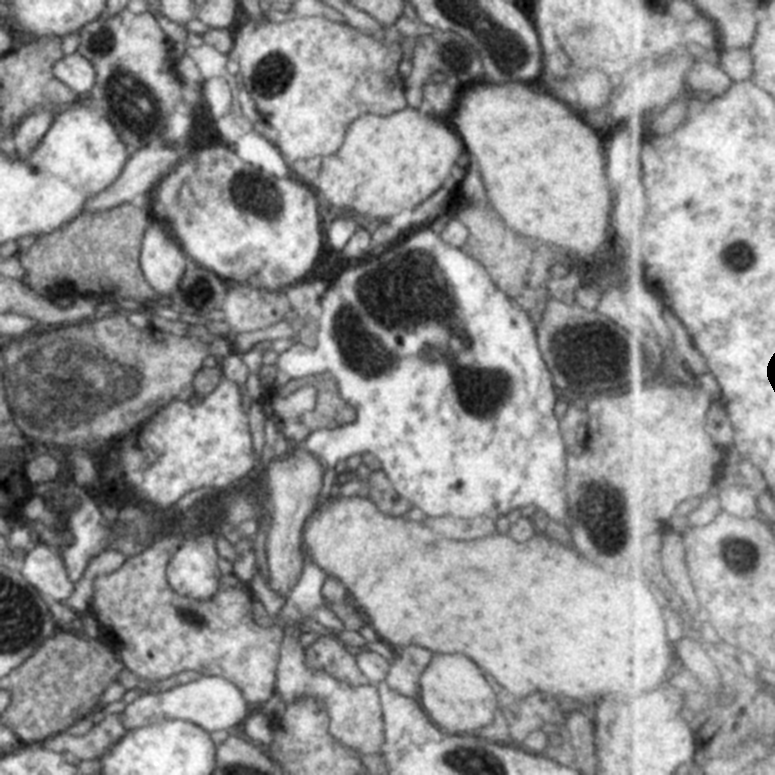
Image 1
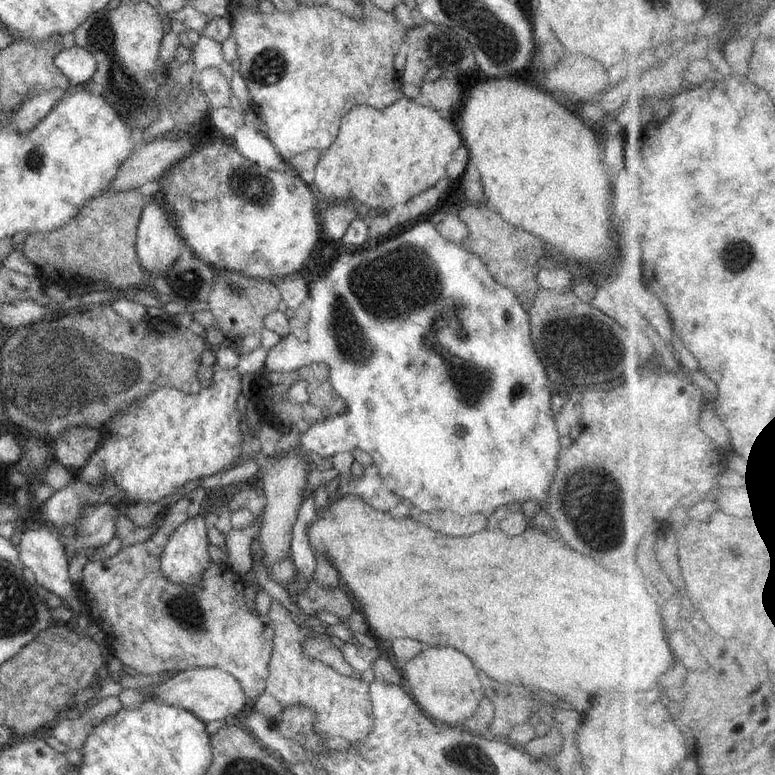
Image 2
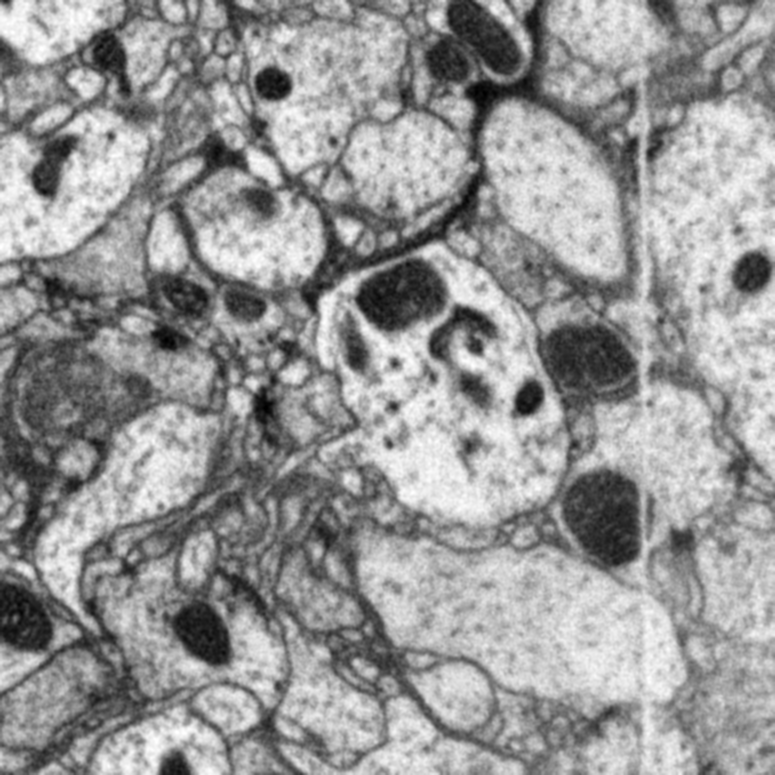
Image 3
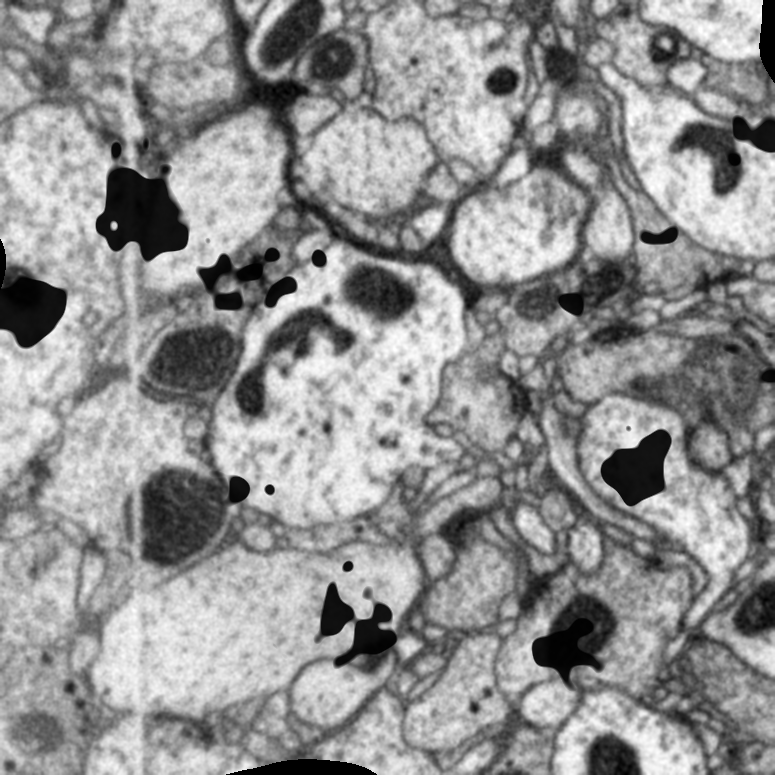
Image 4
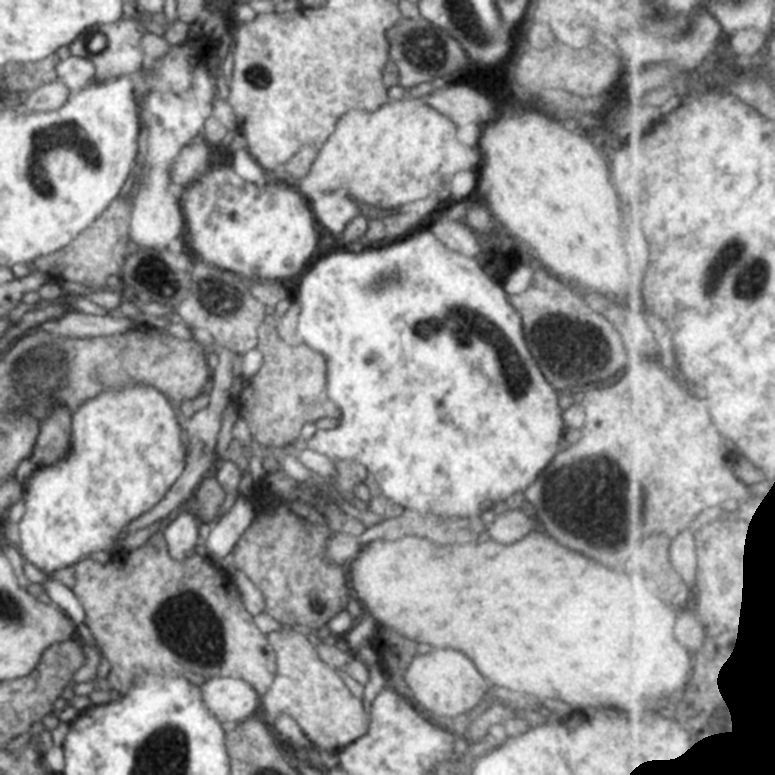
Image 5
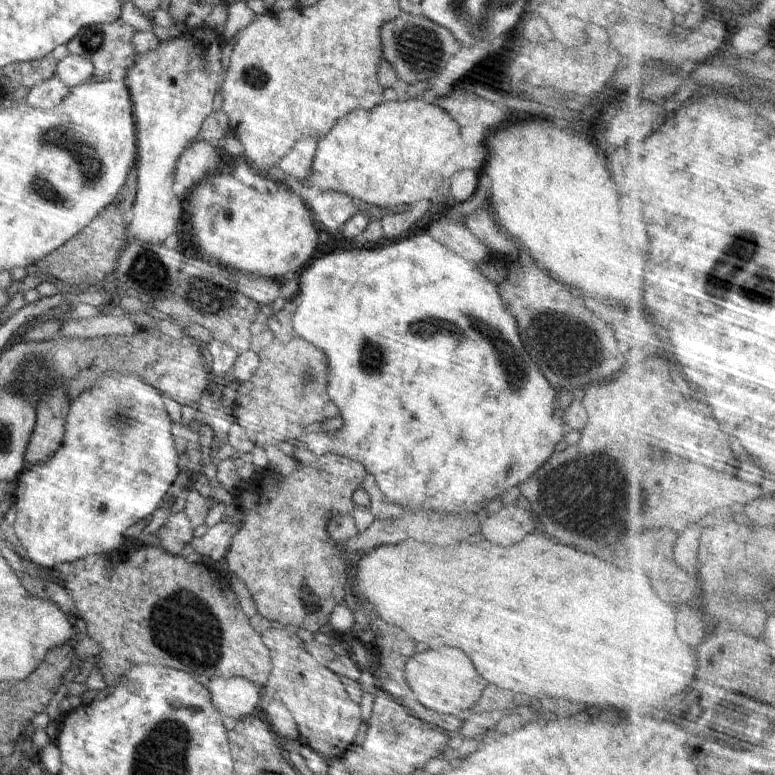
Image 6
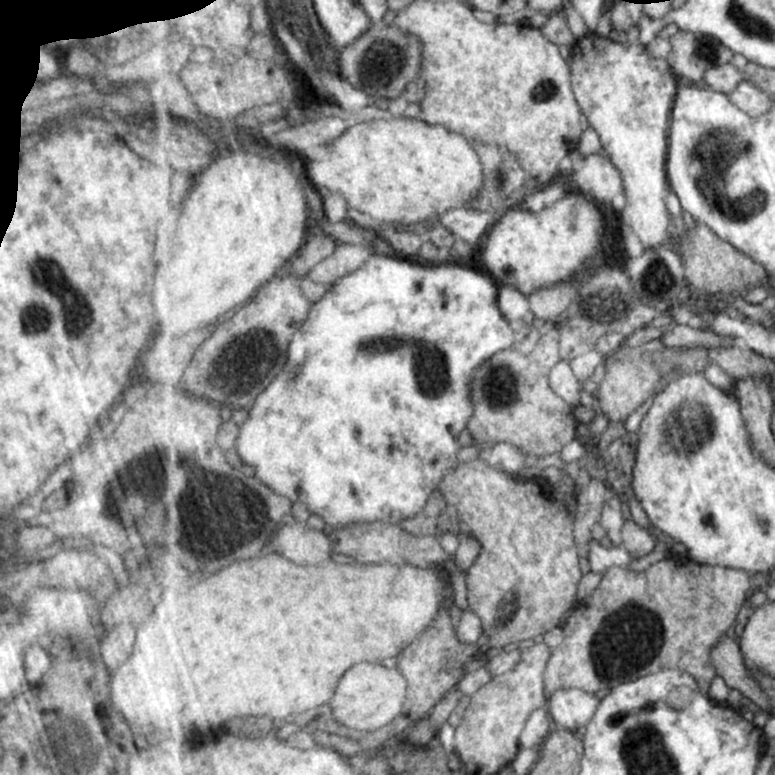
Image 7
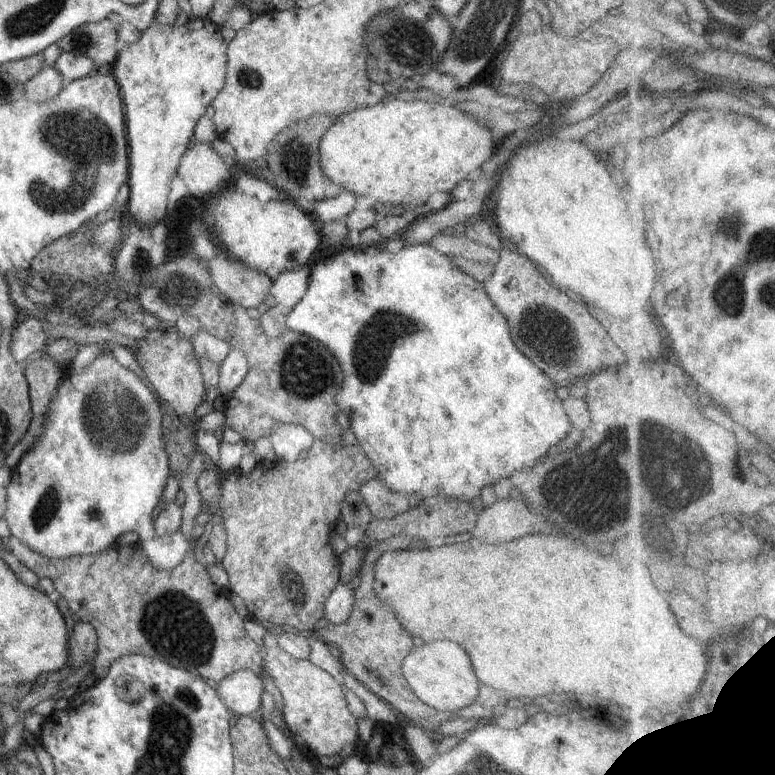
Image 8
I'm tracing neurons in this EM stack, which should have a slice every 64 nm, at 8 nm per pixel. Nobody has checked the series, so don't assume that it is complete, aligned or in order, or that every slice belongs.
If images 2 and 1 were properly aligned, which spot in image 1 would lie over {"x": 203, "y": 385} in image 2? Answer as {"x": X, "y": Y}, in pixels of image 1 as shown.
{"x": 207, "y": 393}

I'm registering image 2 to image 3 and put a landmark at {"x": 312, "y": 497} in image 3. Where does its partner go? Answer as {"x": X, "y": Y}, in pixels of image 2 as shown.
{"x": 298, "y": 482}

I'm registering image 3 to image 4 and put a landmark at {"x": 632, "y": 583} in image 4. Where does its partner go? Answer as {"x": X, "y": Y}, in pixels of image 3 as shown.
{"x": 149, "y": 588}

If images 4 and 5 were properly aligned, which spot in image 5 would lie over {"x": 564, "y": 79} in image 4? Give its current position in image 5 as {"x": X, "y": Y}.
{"x": 199, "y": 75}

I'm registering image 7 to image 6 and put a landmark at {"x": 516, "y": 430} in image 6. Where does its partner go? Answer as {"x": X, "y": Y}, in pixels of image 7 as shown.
{"x": 288, "y": 450}

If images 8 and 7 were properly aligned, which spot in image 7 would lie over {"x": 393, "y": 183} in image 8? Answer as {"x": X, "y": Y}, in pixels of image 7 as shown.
{"x": 405, "y": 200}

